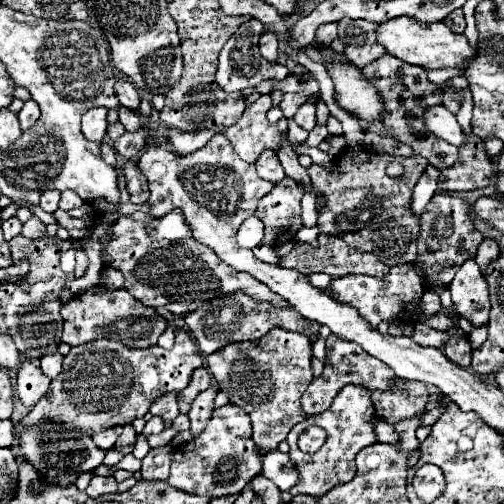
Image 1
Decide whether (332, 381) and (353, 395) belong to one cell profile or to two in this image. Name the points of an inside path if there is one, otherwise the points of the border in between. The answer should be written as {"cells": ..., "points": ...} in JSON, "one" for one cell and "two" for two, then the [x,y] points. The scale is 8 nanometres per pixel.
{"cells":"two","points":[[326,410],[330,408],[338,393],[343,388],[346,388],[346,385],[359,385],[364,389],[369,389],[371,392]]}

